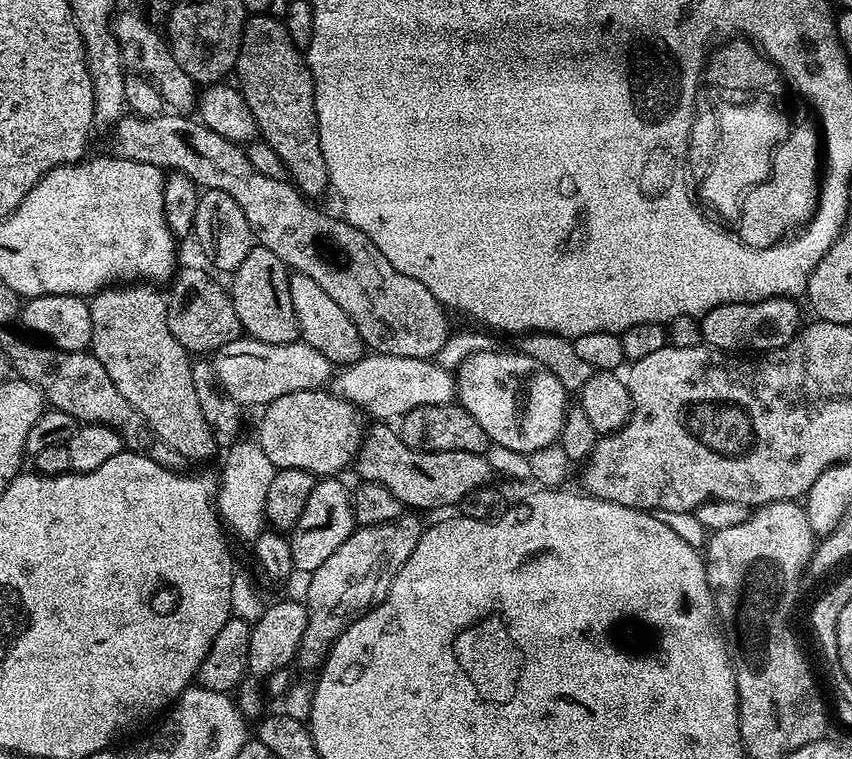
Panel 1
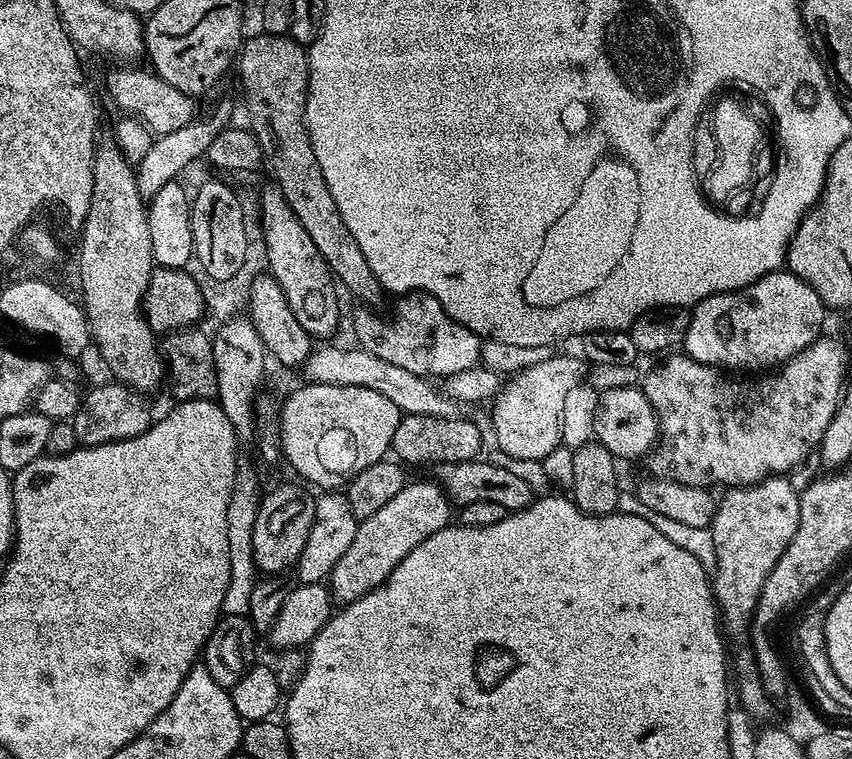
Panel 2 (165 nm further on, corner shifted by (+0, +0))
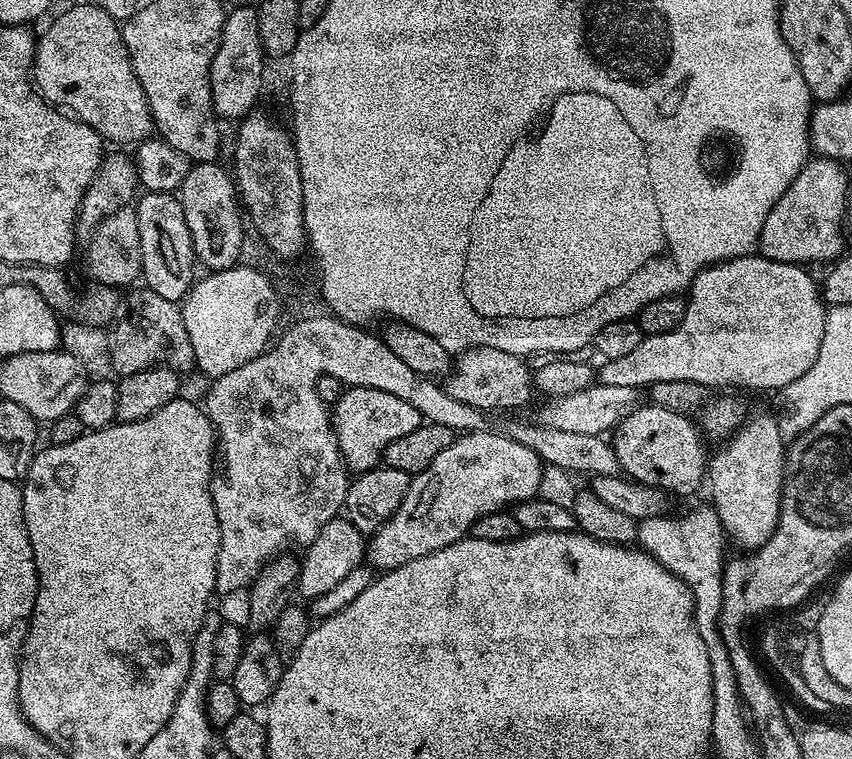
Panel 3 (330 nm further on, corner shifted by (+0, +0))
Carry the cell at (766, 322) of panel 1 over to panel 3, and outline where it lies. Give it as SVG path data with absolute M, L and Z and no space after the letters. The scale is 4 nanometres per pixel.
M759 254L739 256L733 260L723 260L721 264L712 264L708 268L703 268L687 289L686 314L680 325L666 334L645 336L642 342L638 342L638 347L633 352L625 354L623 358L604 360L601 363L601 368L600 366L598 368L599 383L606 386L630 386L643 389L645 386L651 386L658 382L698 382L705 384L709 390L732 390L728 388L776 388L776 390L783 390L786 386L790 386L790 382L802 378L802 374L806 374L806 370L810 370L810 366L814 366L814 358L818 358L818 350L822 350L822 334L826 330L828 314L821 289L818 287L817 281L816 284L812 281L812 276L808 271L807 267L799 264L787 264L781 260L771 260Z

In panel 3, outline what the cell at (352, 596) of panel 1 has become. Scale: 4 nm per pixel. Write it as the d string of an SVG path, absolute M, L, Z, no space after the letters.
M492 430L465 431L457 435L450 442L450 446L442 450L442 454L438 454L438 458L434 458L434 462L430 462L426 470L409 479L402 506L398 506L396 513L377 532L367 537L367 563L373 569L385 573L398 566L406 566L406 562L414 562L414 558L434 554L434 550L442 550L465 539L471 533L474 522L478 522L478 518L520 504L523 500L533 499L539 490L539 480L542 476L543 467L539 454L519 442L512 441L507 434L500 433L499 436Z

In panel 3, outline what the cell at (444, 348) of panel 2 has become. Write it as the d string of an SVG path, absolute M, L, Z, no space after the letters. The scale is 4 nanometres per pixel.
M469 348L467 352L459 353L447 380L447 392L454 399L483 410L524 408L534 397L534 372L525 357L497 348Z

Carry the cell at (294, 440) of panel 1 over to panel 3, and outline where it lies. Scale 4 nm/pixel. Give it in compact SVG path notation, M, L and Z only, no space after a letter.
M345 387L344 393L331 405L330 415L332 417L332 429L336 435L336 441L340 447L340 457L352 474L368 472L377 467L384 459L386 446L390 442L395 442L398 438L403 438L405 434L410 434L410 430L418 430L422 423L421 414L407 402L402 402L386 390L374 390L373 388L353 388Z

